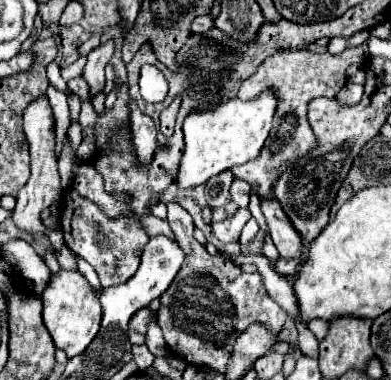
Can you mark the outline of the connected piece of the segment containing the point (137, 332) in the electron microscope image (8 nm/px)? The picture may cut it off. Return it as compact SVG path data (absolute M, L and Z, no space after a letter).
M138 310L138 314L134 314L134 318L130 320L130 342L134 346L140 346L146 342L146 330L148 324L152 322L152 318L156 316L156 312L148 310Z

